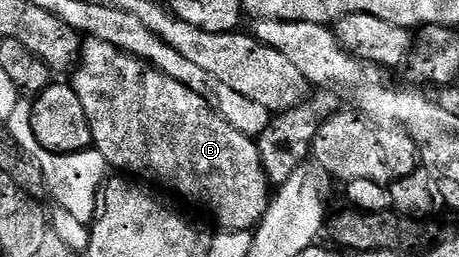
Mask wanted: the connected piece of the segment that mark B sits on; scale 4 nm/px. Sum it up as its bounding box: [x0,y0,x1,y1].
[69,36,269,232]

